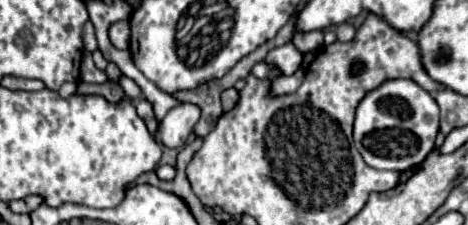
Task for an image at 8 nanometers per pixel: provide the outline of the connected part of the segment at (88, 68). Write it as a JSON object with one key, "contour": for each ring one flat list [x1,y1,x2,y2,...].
{"contour":[[84,51,81,60,81,74,80,79,86,83,105,83,108,78,105,71,97,69,91,55,91,52]]}

